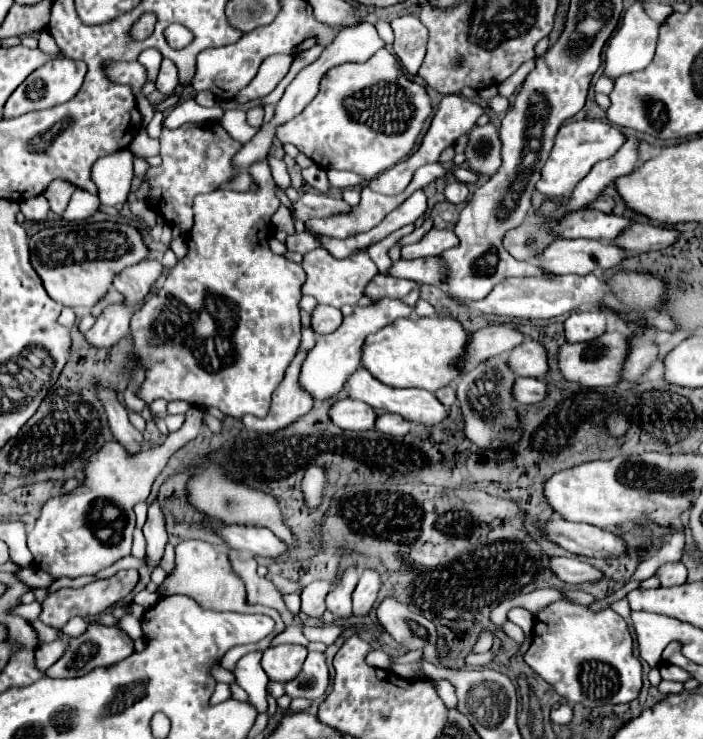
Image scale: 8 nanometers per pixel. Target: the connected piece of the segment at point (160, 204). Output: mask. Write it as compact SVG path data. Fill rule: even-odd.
M203 121L203 123L185 123L179 129L163 129L161 131L161 157L163 163L159 167L151 167L147 177L151 183L151 195L147 203L151 209L161 213L167 223L179 225L181 231L189 231L193 227L193 199L199 193L211 193L221 183L227 183L235 169L231 165L231 157L241 149L241 143L229 137L229 133L221 127L219 121ZM219 143L223 147L223 157L211 161L207 157L207 145Z

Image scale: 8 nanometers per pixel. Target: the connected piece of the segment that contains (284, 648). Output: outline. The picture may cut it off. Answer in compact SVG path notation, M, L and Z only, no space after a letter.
M275 645L263 651L261 667L271 681L287 683L297 677L305 657L307 647L303 645Z

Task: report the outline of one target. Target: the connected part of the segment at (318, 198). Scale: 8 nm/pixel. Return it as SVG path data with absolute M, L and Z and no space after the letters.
M305 193L297 203L293 203L293 207L295 207L293 215L299 217L301 221L313 217L329 217L335 213L347 213L351 209L351 205L345 203L343 199L335 199L325 193Z

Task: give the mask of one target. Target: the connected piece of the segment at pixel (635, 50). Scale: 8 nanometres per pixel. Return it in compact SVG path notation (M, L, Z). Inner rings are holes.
M641 3L631 5L631 7L625 11L619 29L615 31L615 35L613 35L613 37L609 39L609 43L607 43L603 75L609 77L609 79L617 79L617 77L621 77L621 75L627 75L627 73L645 69L645 67L653 61L653 55L655 55L657 31L659 31L659 25L643 11L643 5L641 5Z

